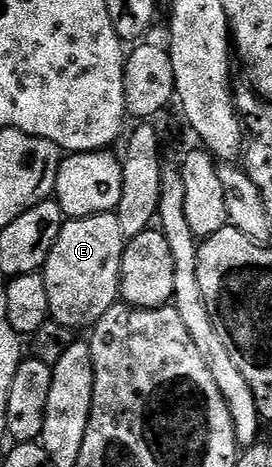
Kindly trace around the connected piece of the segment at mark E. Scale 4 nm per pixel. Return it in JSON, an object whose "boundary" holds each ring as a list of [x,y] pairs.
{"boundary":[[[117,214],[88,216],[63,222],[60,237],[48,253],[46,266],[40,274],[48,289],[51,320],[65,327],[89,329],[114,303],[119,302],[122,254],[128,240],[120,233]]]}

